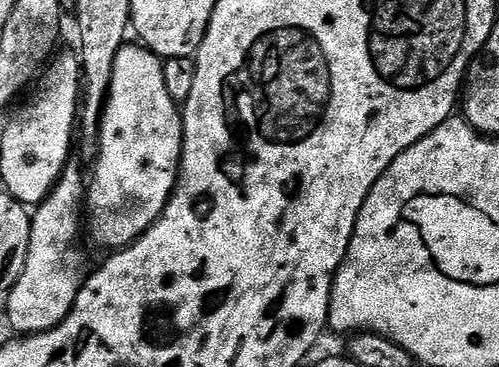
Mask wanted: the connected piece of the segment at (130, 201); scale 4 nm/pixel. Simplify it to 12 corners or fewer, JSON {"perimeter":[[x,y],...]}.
{"perimeter":[[116,55],[85,188],[106,250],[171,201],[180,105],[159,55]]}

